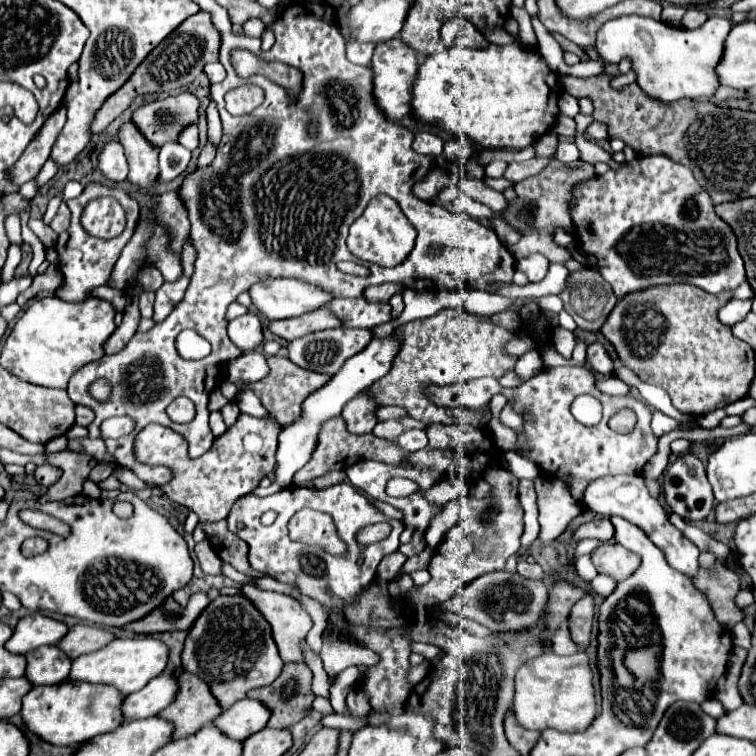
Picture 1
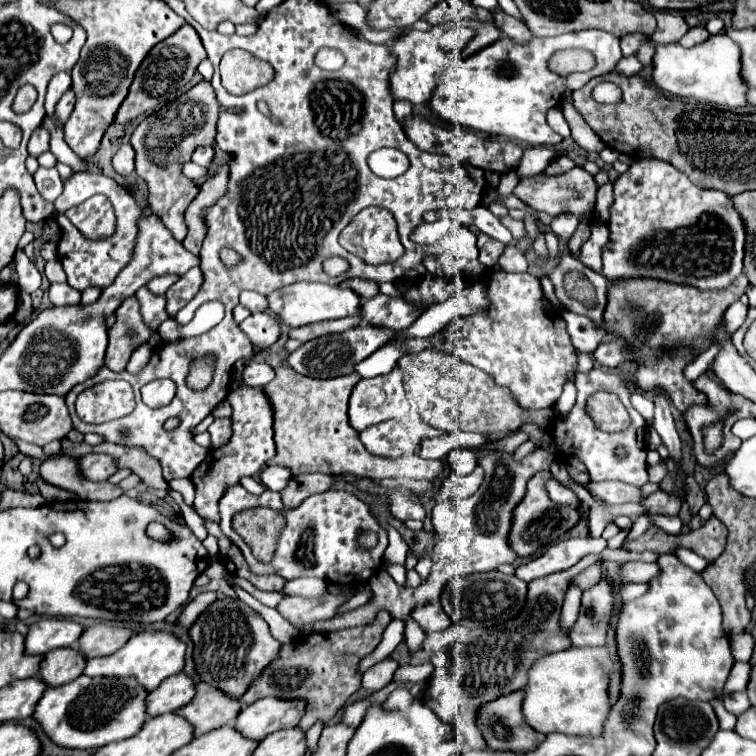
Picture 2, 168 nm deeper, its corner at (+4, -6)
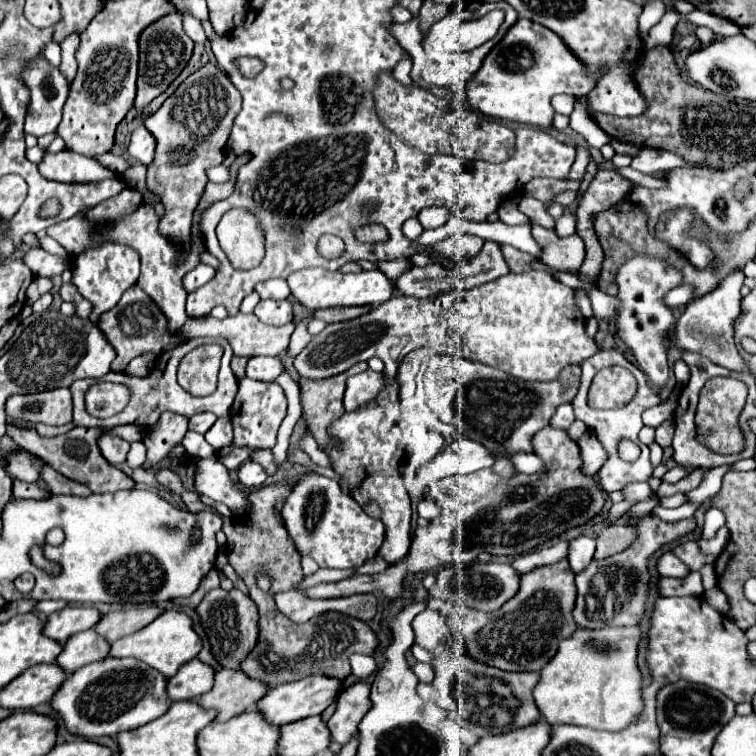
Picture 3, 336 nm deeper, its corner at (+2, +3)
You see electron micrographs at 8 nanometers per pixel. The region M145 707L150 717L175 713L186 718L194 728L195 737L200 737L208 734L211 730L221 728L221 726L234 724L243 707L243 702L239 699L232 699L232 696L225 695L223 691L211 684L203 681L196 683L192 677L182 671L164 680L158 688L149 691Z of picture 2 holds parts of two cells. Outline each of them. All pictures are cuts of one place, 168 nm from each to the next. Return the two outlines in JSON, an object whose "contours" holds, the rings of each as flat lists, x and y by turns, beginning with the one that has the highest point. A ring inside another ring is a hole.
{"contours":[[[184,671,170,676,156,689,149,691,145,700,150,717,157,717,167,713,175,713,190,703,196,696,197,683]],[[200,681,193,700,175,714,186,718,194,728,195,737,200,737,221,726,234,724,242,707,239,699,232,699,220,689]]]}

